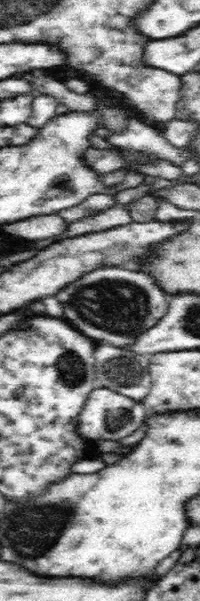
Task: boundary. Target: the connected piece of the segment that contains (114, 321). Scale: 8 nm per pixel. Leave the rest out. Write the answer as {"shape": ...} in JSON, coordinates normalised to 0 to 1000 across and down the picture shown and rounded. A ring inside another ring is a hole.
{"shape":[[[490,446],[420,456],[370,473],[310,479],[270,496],[320,509],[330,532],[410,556],[485,571],[650,579],[740,546],[780,542],[840,519],[820,486],[720,459],[720,453],[650,453],[620,446]]]}

